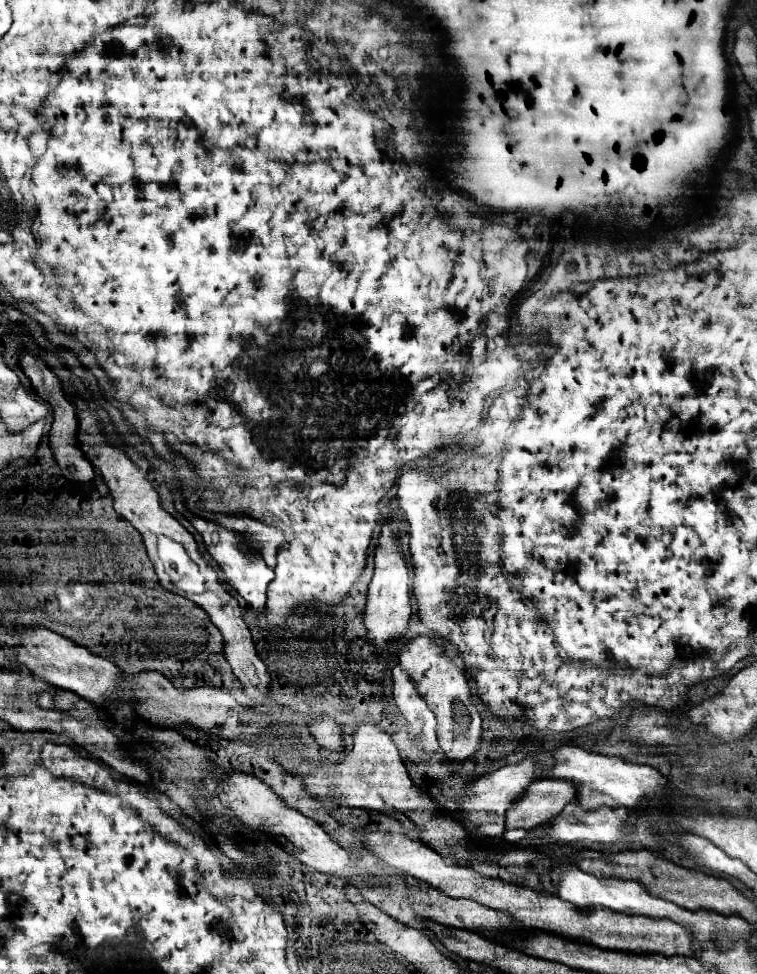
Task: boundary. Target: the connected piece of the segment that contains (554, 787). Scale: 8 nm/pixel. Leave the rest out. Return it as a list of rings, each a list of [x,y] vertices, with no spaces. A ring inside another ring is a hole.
[[[561,778],[533,782],[533,786],[527,788],[527,794],[521,796],[521,800],[517,800],[509,810],[507,830],[547,824],[571,802],[577,802],[577,788],[573,782]]]

